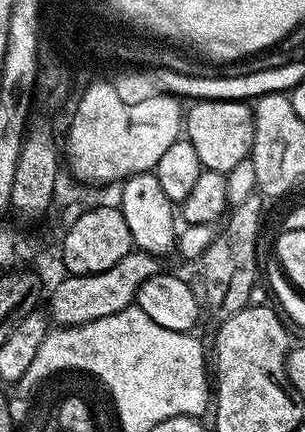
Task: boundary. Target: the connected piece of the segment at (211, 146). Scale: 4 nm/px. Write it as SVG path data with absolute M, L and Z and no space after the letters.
M196 100L186 110L186 140L198 152L201 167L227 172L250 157L254 144L254 110L244 100Z

